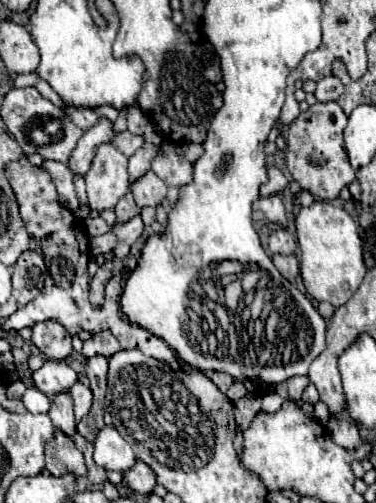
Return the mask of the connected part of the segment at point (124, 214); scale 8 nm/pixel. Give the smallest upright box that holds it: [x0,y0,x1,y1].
[115,193,141,223]

